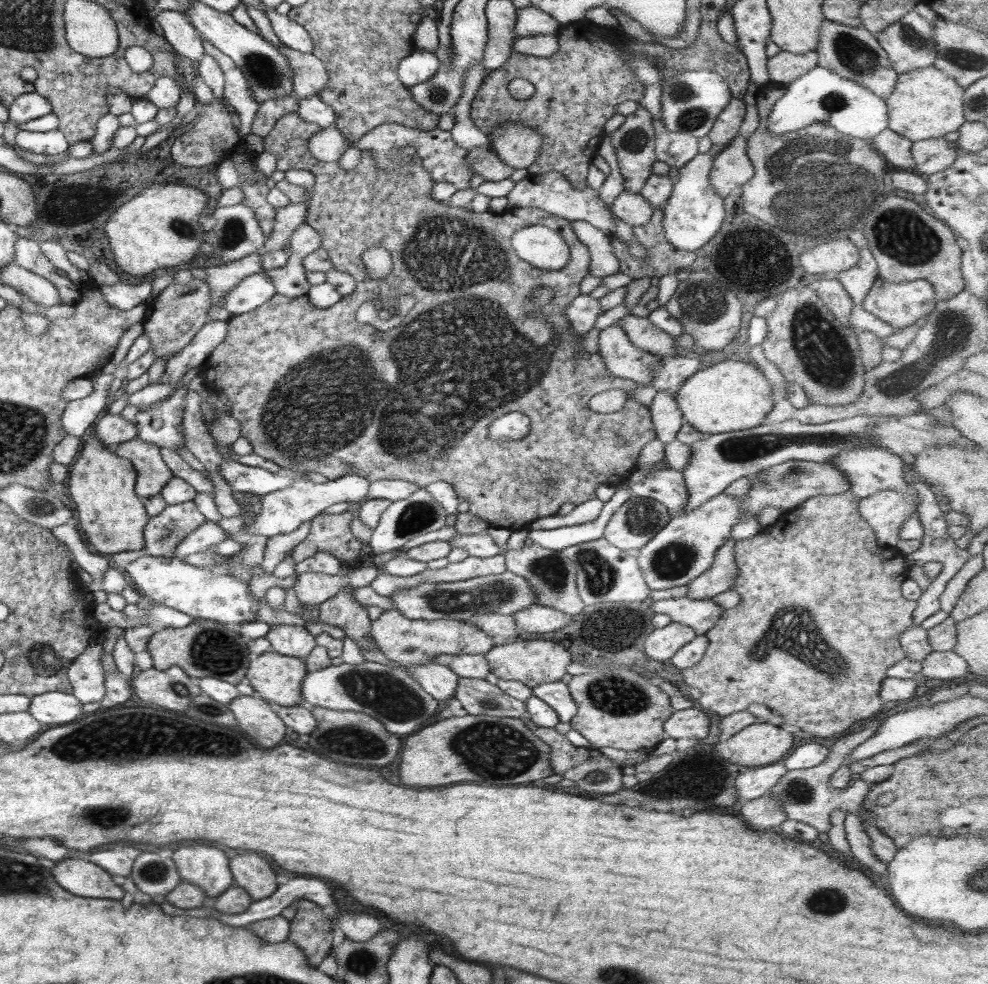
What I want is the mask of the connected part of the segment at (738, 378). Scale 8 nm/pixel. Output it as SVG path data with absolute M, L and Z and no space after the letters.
M720 362L706 366L687 378L675 394L674 400L683 412L684 421L698 432L722 434L758 427L764 423L766 415L774 408L772 390L764 373L752 362Z

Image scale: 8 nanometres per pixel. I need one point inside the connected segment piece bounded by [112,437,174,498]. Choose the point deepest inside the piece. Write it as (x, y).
(152, 472)

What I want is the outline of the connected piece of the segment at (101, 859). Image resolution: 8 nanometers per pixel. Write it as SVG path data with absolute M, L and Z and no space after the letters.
M132 846L128 848L122 848L118 852L114 850L104 850L104 852L76 852L76 850L70 850L68 852L68 858L80 858L98 866L101 866L106 872L113 876L129 876L133 867L133 862L137 859L137 856L142 853L140 849L136 849Z

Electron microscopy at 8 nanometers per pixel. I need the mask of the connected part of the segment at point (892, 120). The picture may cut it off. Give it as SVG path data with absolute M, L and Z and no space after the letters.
M934 65L911 70L898 76L892 94L885 100L888 107L888 128L908 140L940 138L956 132L965 120L963 96L965 89Z

